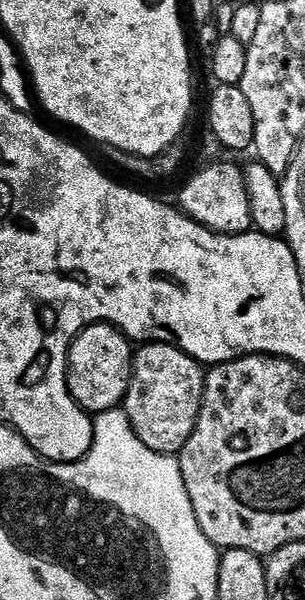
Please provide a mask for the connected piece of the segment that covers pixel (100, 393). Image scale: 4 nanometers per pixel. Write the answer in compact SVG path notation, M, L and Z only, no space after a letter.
M90 324L83 329L72 342L67 355L67 388L76 404L88 414L120 407L127 397L132 359L132 341L112 324Z

